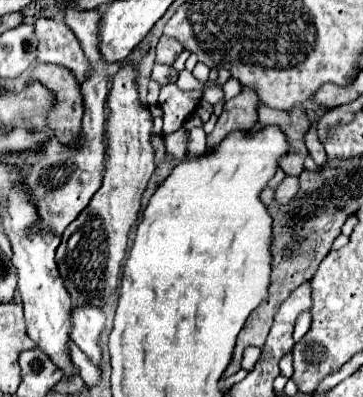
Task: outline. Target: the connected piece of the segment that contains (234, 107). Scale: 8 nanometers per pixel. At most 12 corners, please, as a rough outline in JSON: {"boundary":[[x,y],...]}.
{"boundary":[[243,87],[207,135],[207,153],[233,131],[253,131],[253,91]]}

